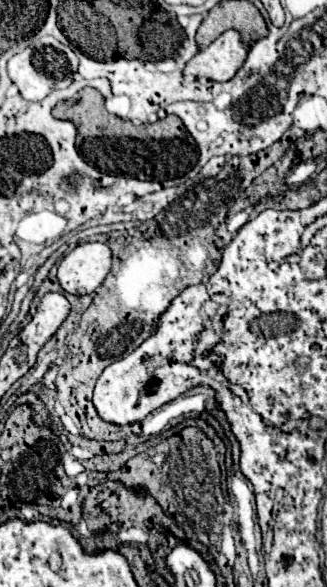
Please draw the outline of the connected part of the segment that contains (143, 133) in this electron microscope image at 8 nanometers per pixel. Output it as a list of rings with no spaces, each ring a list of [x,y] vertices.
[[[84,88],[80,98],[72,106],[60,104],[54,110],[60,120],[70,120],[78,128],[76,148],[80,156],[94,168],[114,176],[132,176],[138,180],[168,180],[186,176],[198,162],[200,152],[194,138],[184,130],[184,124],[176,116],[166,116],[156,124],[132,124],[110,114],[104,108],[104,96],[94,88]]]

